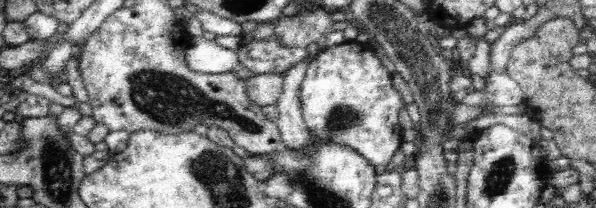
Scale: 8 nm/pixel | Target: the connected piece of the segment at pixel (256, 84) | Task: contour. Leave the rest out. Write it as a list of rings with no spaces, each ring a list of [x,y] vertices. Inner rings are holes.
[[[257,74],[245,80],[249,99],[262,106],[279,102],[283,92],[284,77],[279,74]]]

